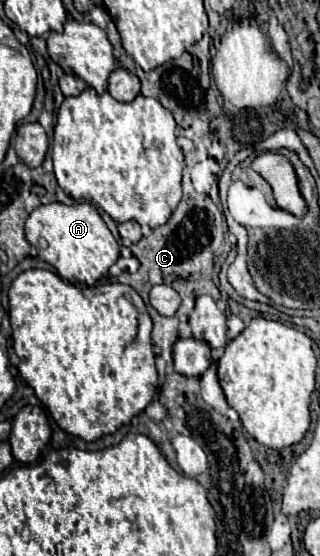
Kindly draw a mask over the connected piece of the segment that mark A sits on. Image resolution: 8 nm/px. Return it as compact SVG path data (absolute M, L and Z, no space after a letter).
M47 203L47 205L39 205L29 219L25 221L25 239L37 249L37 255L55 267L55 271L59 273L61 279L73 283L73 285L95 285L101 277L107 275L109 267L117 261L119 257L119 243L115 241L115 237L111 235L111 231L107 229L105 221L101 219L101 215L97 213L97 209L91 203L75 203L75 205L63 205L63 203Z

